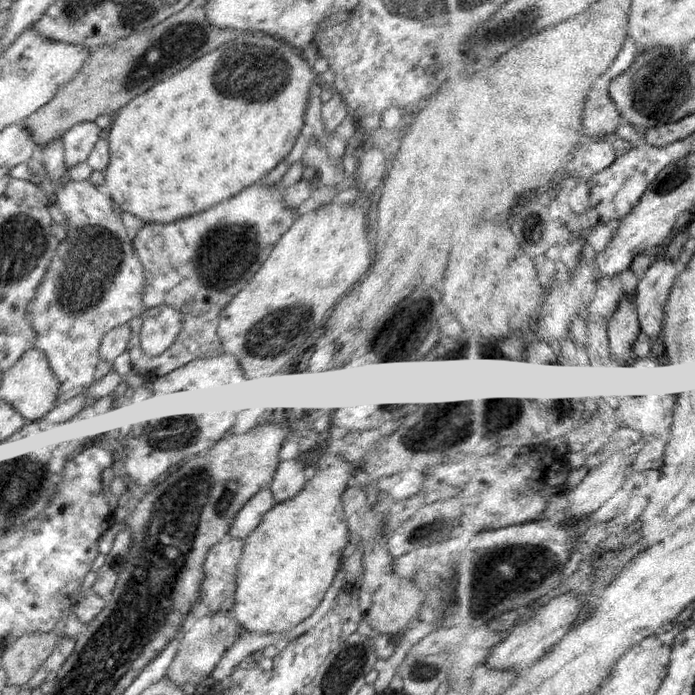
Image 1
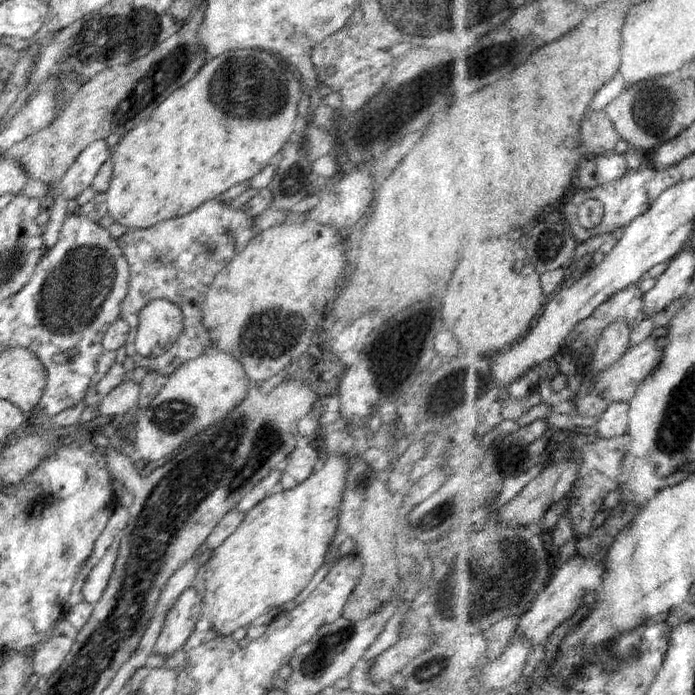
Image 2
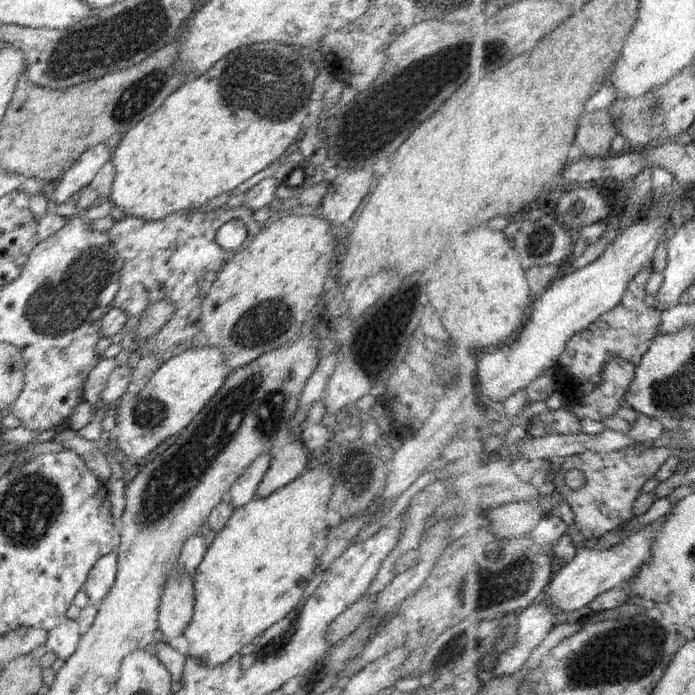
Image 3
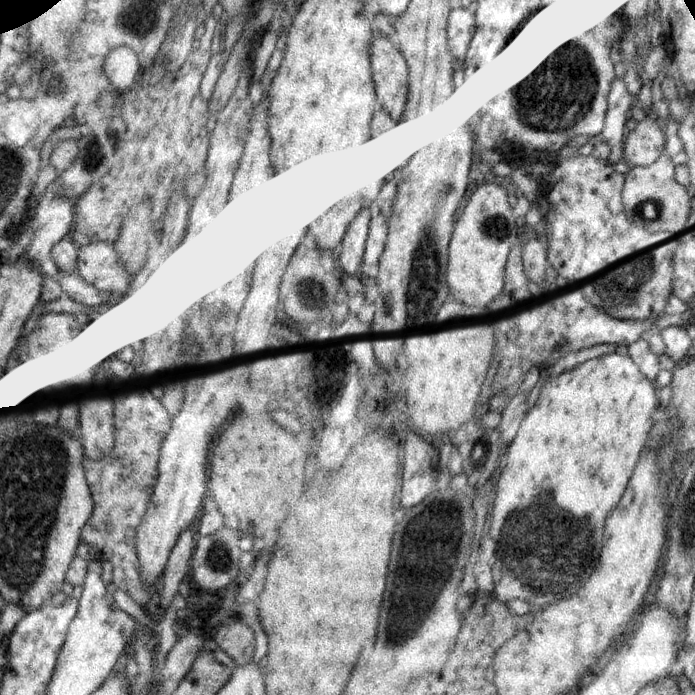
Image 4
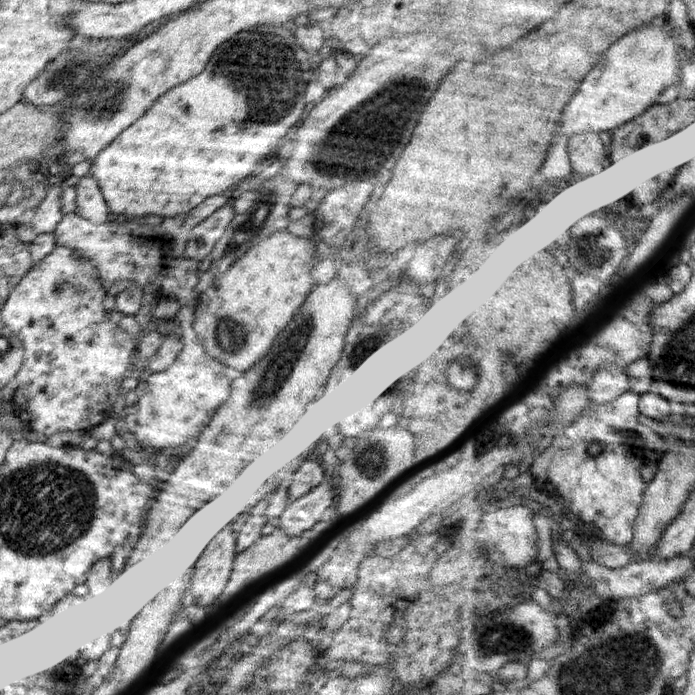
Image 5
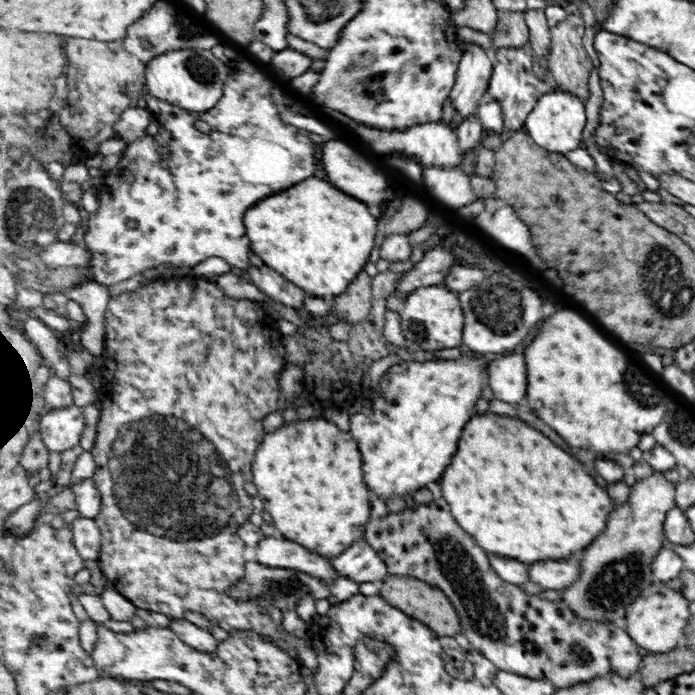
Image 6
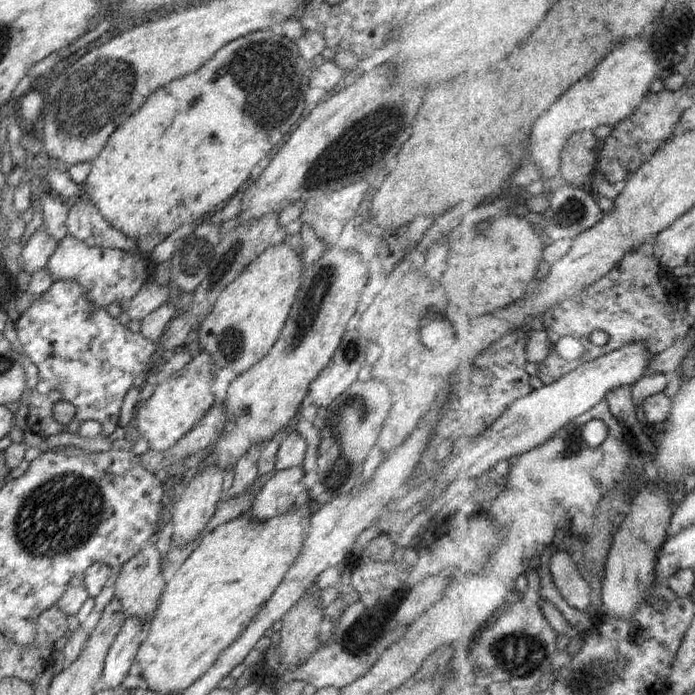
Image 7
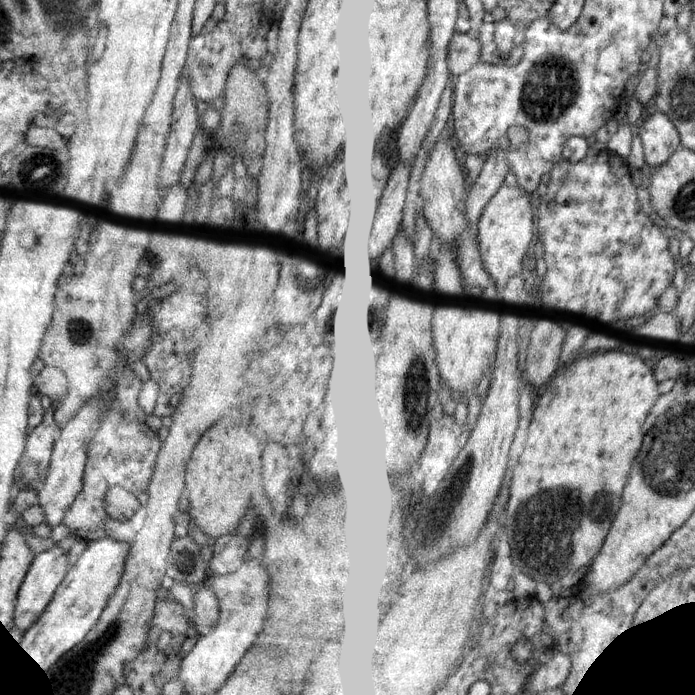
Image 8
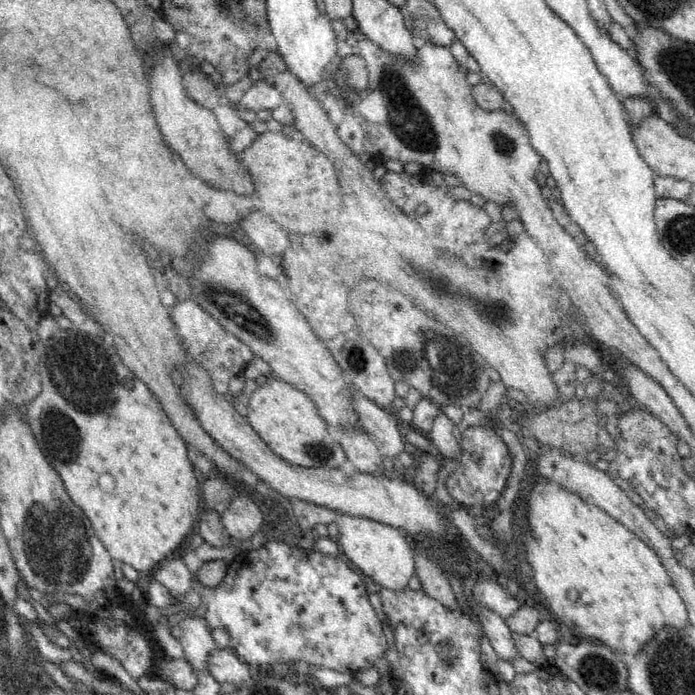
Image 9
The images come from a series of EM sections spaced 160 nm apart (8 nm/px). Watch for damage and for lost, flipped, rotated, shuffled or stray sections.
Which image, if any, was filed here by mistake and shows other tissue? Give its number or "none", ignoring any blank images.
6

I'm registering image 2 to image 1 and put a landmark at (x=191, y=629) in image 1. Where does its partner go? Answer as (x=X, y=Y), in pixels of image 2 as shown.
(x=170, y=618)

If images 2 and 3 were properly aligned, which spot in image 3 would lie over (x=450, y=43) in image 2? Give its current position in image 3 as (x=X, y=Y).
(x=467, y=29)

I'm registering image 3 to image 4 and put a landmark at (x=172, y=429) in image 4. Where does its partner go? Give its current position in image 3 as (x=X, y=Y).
(x=542, y=360)

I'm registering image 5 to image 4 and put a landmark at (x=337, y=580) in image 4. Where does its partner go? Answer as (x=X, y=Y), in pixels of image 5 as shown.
(x=467, y=150)

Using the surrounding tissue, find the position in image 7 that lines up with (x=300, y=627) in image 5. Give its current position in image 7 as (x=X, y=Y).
(x=303, y=631)

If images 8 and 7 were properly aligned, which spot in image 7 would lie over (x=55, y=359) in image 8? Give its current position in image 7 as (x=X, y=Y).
(x=609, y=435)

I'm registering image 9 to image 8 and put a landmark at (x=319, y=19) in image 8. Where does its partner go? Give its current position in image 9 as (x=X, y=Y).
(x=619, y=539)

